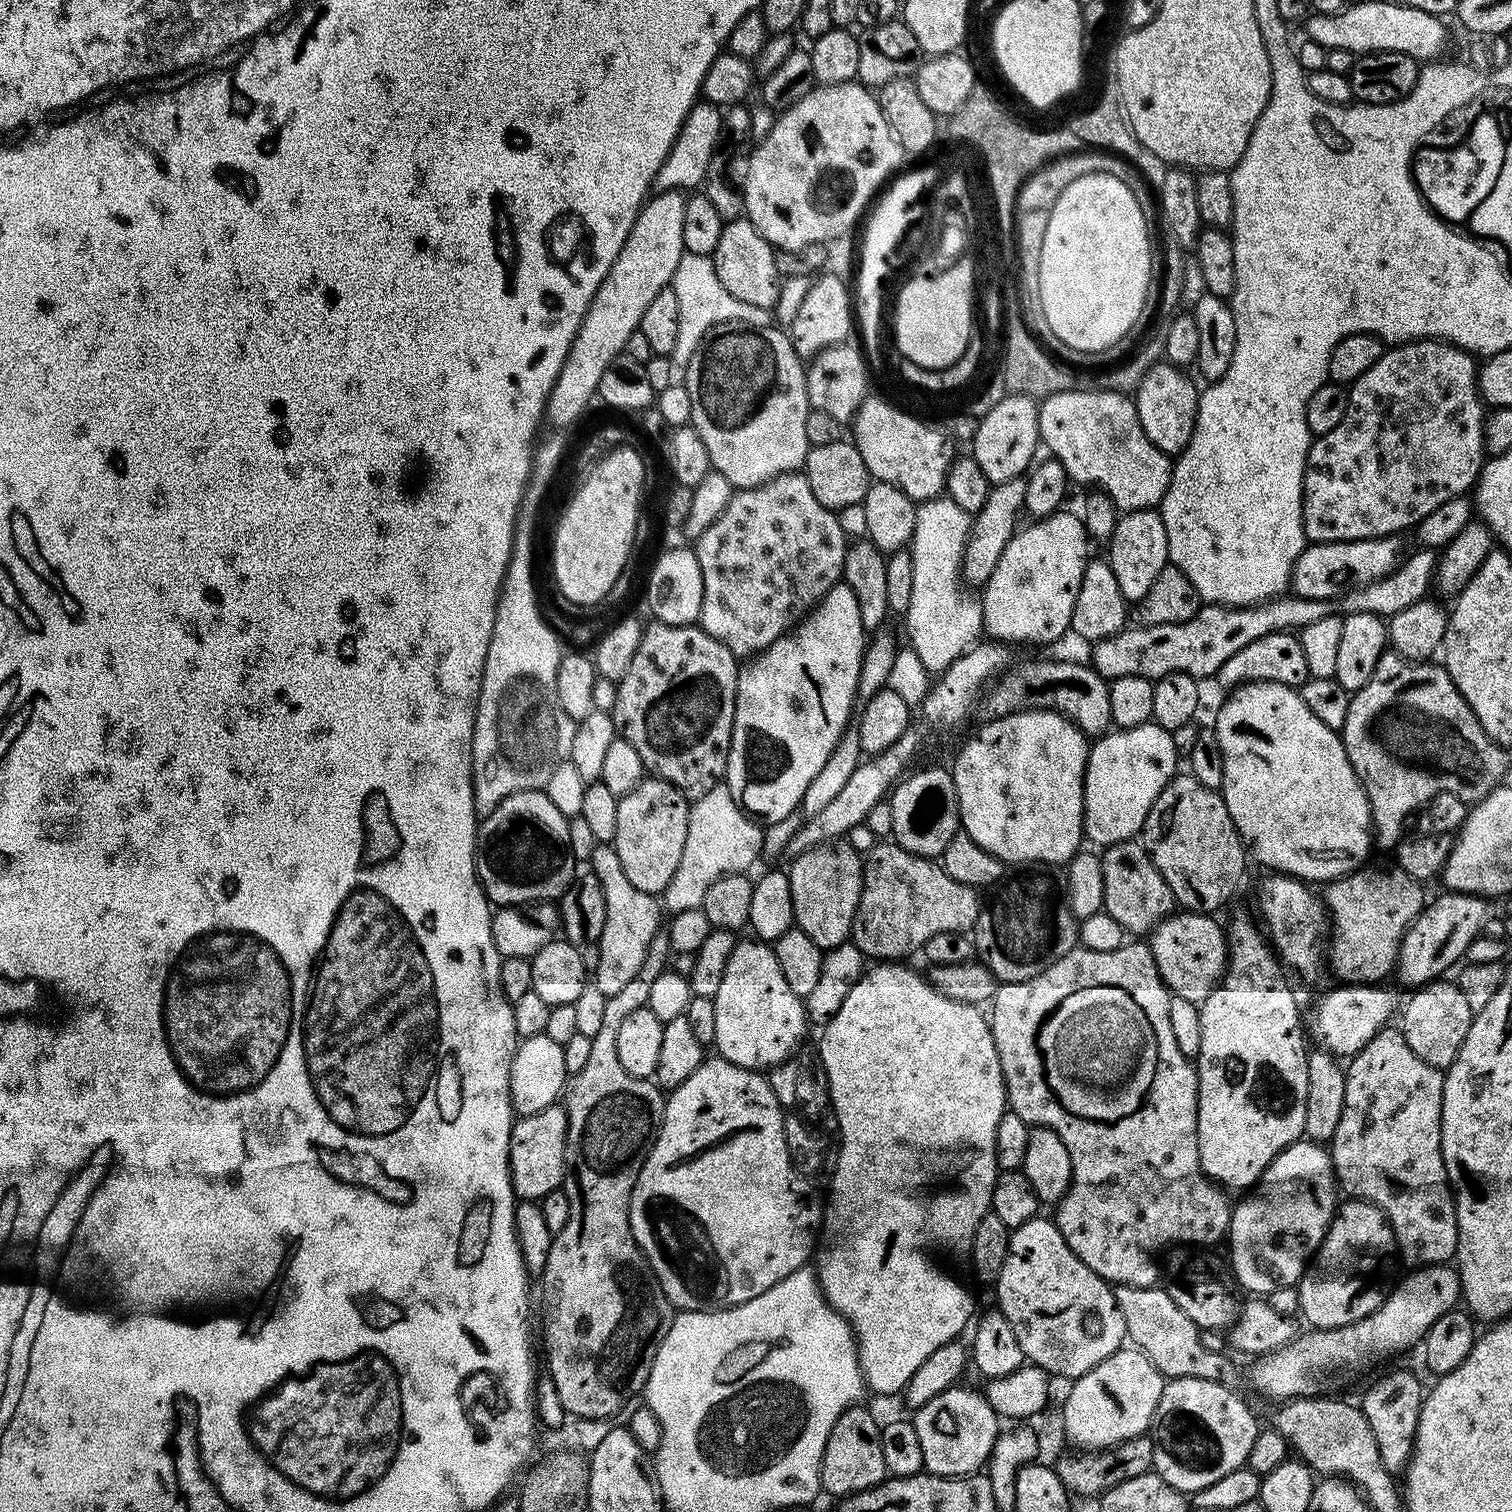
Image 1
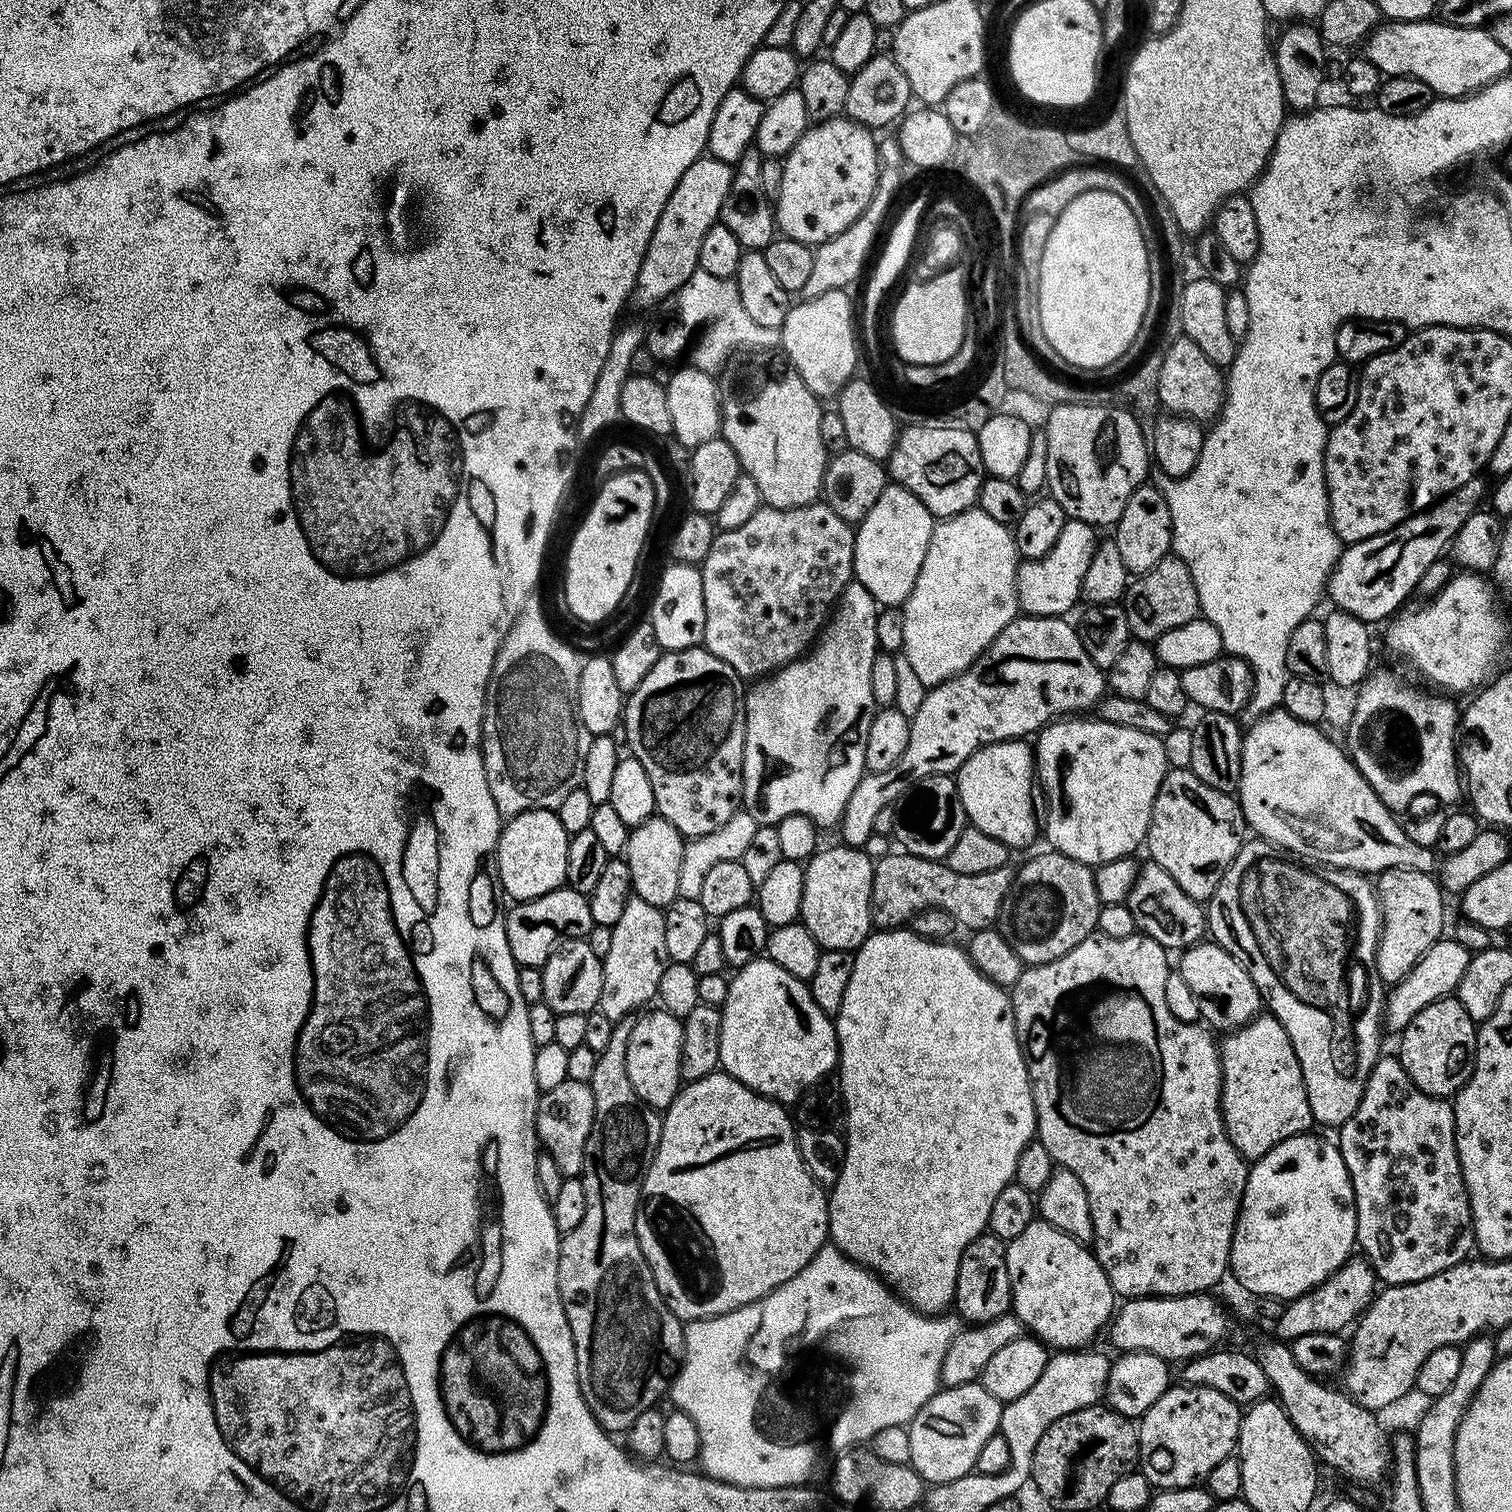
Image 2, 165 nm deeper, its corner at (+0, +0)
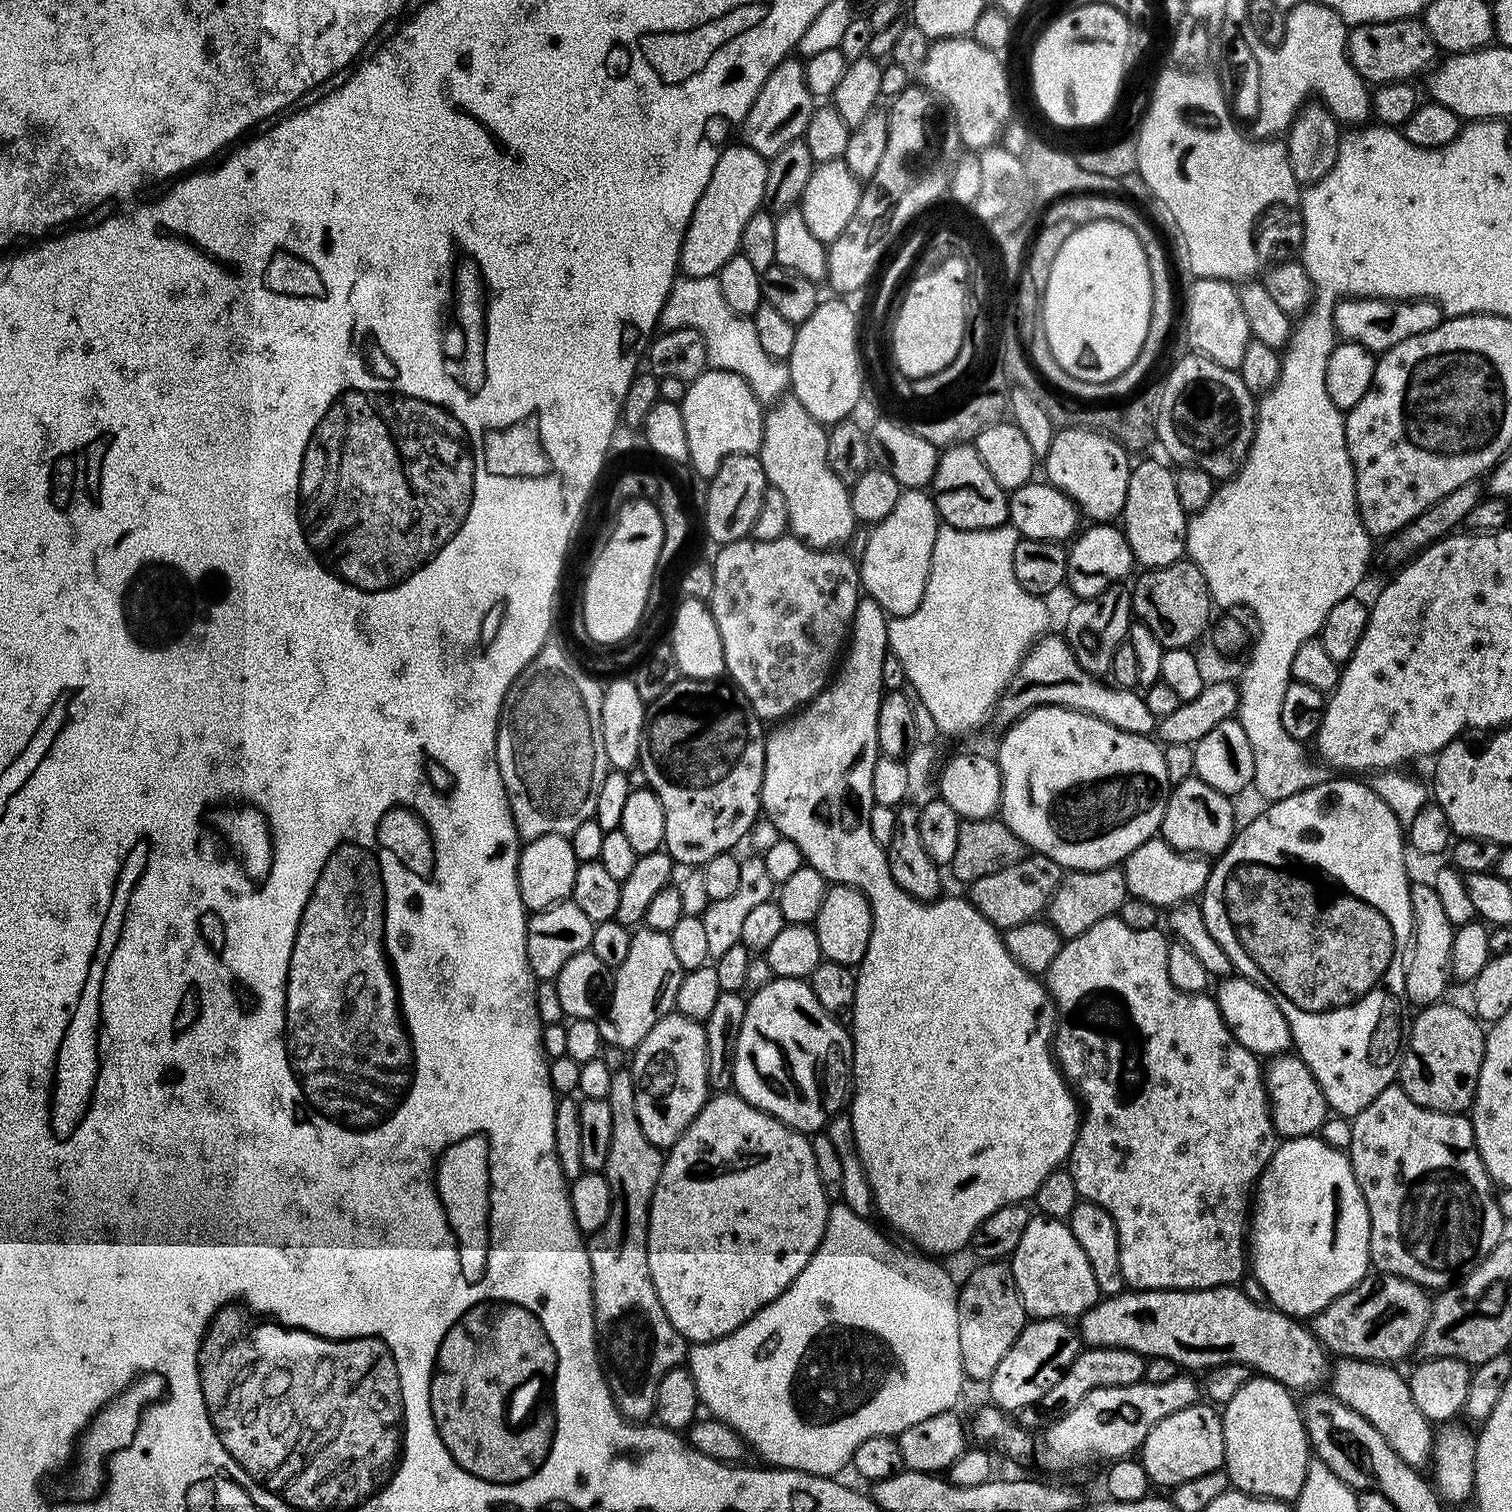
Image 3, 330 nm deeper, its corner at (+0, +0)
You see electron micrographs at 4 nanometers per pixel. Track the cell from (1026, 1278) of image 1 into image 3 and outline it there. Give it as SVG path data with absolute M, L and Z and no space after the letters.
M1036 1214L1029 1219L1022 1242L1012 1251L1010 1267L1012 1281L1029 1317L1038 1320L1079 1318L1101 1299L1102 1293L1086 1258L1086 1250L1078 1246L1078 1238L1074 1238L1067 1223L1053 1216Z

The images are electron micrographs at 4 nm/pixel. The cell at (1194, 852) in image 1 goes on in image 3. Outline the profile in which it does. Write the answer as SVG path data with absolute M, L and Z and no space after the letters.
M1198 778L1183 780L1168 793L1168 805L1159 835L1171 848L1195 854L1201 858L1216 858L1228 848L1237 831L1236 816L1232 813L1233 801L1214 790Z

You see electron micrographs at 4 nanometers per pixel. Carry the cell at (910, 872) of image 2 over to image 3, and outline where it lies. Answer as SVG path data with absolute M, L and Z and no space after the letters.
M1028 854L1014 862L1014 866L1006 866L1006 870L997 870L995 874L986 874L986 878L978 878L967 885L966 896L997 930L1022 926L1037 919L1047 909L1060 884L1061 875L1058 862L1039 854Z

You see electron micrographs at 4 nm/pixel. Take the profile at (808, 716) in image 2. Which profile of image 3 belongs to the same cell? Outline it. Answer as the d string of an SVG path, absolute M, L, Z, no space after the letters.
M862 598L854 610L850 639L847 641L842 663L834 679L809 704L804 705L791 718L777 723L773 727L776 728L773 732L771 729L767 733L764 741L764 777L760 806L763 815L774 822L781 837L794 842L794 846L802 850L807 867L818 870L818 874L822 874L825 881L832 884L854 886L868 899L868 904L872 907L872 933L866 946L866 954L855 969L856 997L850 1009L854 1077L854 1091L850 1096L850 1115L854 1126L856 1149L872 1187L875 1211L877 1213L880 1211L884 1215L885 1222L894 1231L901 1232L910 1243L917 1244L924 1252L929 1252L932 1255L929 1257L940 1258L936 1256L948 1256L959 1248L967 1249L980 1223L990 1218L994 1210L1035 1197L1038 1186L1042 1186L1044 1179L1057 1171L1063 1165L1060 1164L1063 1160L1065 1163L1071 1157L1076 1134L1080 1131L1082 1108L1056 1063L1052 1043L1057 1018L1047 987L1041 981L1039 984L1036 981L1039 979L1033 973L1027 972L1022 966L1018 966L1018 962L1014 962L1014 958L1010 958L1003 935L972 905L971 900L963 895L960 897L944 894L932 903L924 903L898 886L891 877L890 867L887 865L885 845L874 842L874 834L870 834L870 810L874 803L872 799L874 766L881 755L878 742L878 706L885 694L882 684L882 662L890 656L888 621L889 617L876 600Z

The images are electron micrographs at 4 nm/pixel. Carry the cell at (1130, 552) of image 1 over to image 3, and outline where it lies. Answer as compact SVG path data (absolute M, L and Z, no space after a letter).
M1144 460L1140 465L1135 465L1126 490L1122 513L1124 536L1130 542L1133 561L1144 570L1170 566L1186 556L1189 517L1182 510L1182 502L1178 502L1173 469L1168 469L1169 465L1164 464L1156 460Z

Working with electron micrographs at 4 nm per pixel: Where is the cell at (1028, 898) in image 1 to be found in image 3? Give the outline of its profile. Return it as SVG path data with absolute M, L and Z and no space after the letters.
M1119 867L1103 868L1097 872L1065 871L1046 909L1048 923L1055 926L1061 938L1071 938L1090 930L1094 922L1117 915L1122 902L1129 897L1126 878Z

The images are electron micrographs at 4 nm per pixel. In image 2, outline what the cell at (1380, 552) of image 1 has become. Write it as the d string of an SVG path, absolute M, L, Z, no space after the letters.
M1477 478L1466 482L1457 492L1451 492L1443 500L1424 509L1423 512L1413 512L1398 526L1378 534L1374 538L1366 538L1357 544L1347 545L1341 551L1336 567L1332 569L1328 577L1326 589L1327 599L1332 599L1337 609L1348 612L1357 617L1368 626L1374 625L1375 620L1387 621L1396 615L1401 608L1405 607L1408 595L1415 593L1419 586L1419 580L1426 573L1431 565L1441 559L1449 551L1452 539L1466 526L1466 518L1474 514L1486 500L1486 488L1484 492L1483 479Z

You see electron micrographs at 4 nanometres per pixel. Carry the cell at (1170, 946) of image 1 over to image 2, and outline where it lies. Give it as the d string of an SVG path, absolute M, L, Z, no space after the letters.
M1201 942L1183 949L1181 956L1184 957L1178 964L1178 971L1182 974L1182 978L1186 978L1186 986L1190 986L1190 990L1199 1000L1201 1017L1213 1029L1242 1028L1261 1011L1260 992L1254 986L1250 974L1246 974L1244 967L1222 945L1215 942Z

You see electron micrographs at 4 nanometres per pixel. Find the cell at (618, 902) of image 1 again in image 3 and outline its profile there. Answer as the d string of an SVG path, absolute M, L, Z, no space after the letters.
M647 926L637 927L632 932L626 962L622 962L622 966L614 972L612 999L606 1009L612 1028L603 1029L603 1043L635 1050L654 1025L675 1009L678 986L684 974L684 968L678 966L678 957L674 954L668 933Z

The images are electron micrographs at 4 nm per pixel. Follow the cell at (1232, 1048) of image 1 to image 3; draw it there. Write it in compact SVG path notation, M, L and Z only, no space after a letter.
M1281 1054L1267 1061L1264 1086L1268 1090L1268 1106L1272 1114L1272 1127L1281 1137L1310 1136L1319 1133L1330 1109L1314 1074L1306 1062L1296 1054Z

